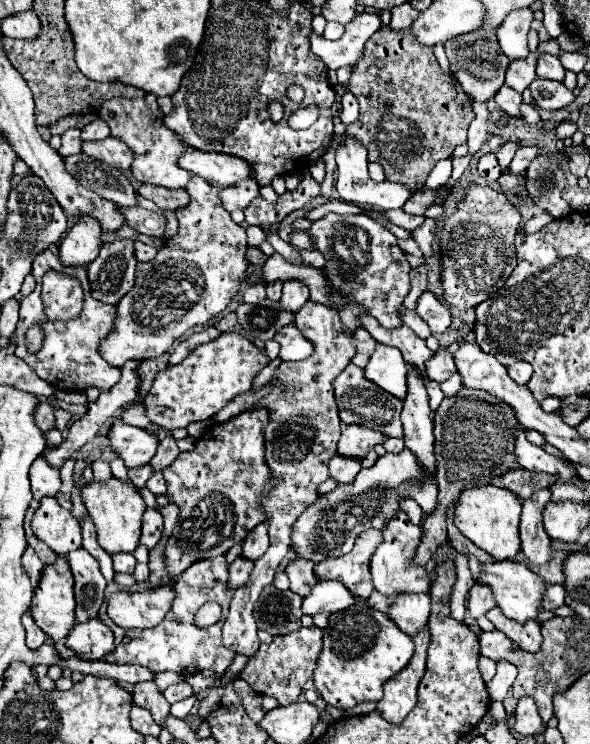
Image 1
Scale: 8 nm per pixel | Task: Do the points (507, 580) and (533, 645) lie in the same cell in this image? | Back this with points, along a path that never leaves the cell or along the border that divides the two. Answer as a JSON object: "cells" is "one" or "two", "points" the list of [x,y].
{"cells":"two","points":[[496,605],[501,609],[501,612],[503,612],[503,614],[508,619],[516,620],[516,623],[526,623],[527,620],[536,620]]}

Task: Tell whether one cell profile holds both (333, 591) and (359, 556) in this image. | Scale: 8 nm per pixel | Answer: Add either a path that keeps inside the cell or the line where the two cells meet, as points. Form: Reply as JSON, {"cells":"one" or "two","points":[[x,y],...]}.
{"cells":"two","points":[[318,581],[339,581],[357,600]]}

